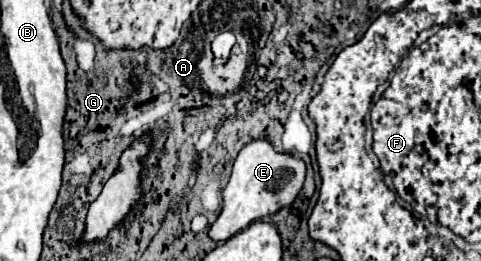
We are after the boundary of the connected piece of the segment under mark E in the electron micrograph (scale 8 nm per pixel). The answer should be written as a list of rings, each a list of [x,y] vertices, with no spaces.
[[[262,139],[244,145],[234,161],[232,177],[222,191],[222,201],[224,201],[222,213],[218,215],[214,225],[208,229],[210,239],[220,243],[228,241],[230,237],[244,231],[254,221],[274,215],[282,207],[288,207],[300,193],[304,185],[304,177],[306,177],[306,165],[302,159],[276,153],[274,147]]]

